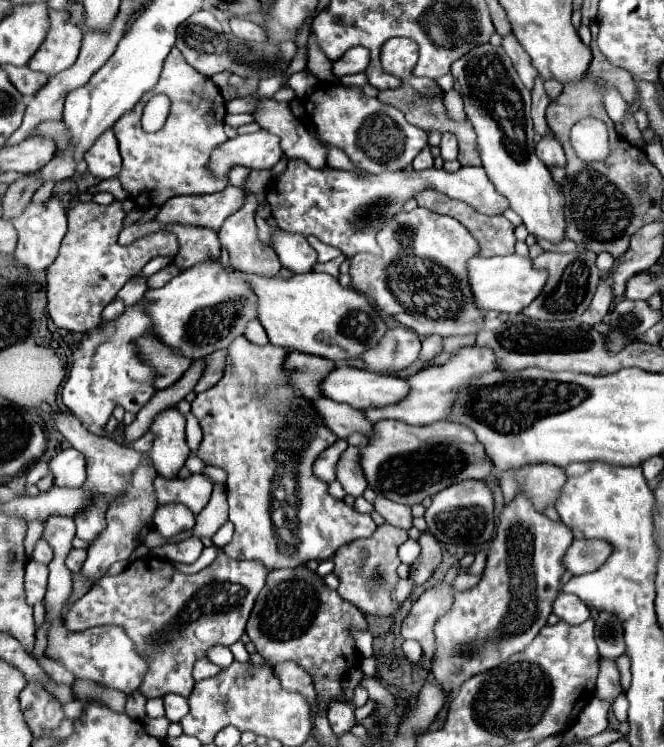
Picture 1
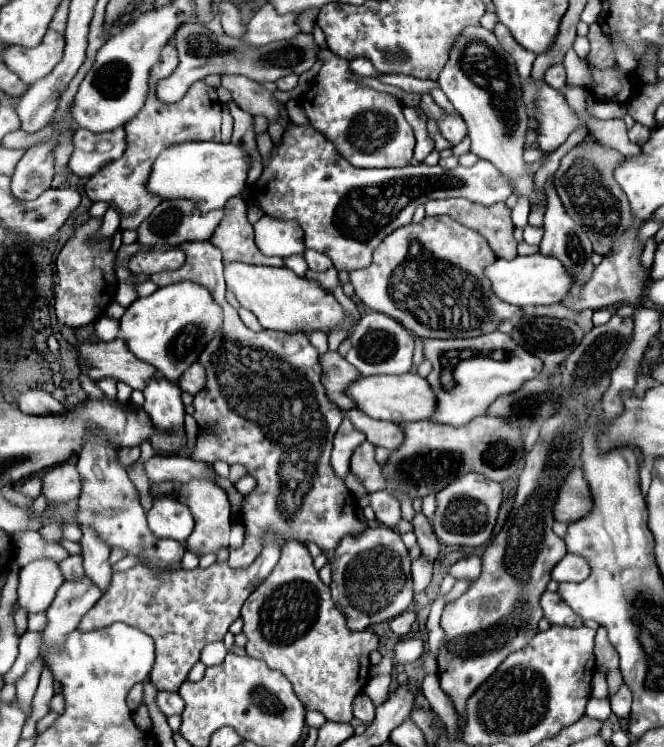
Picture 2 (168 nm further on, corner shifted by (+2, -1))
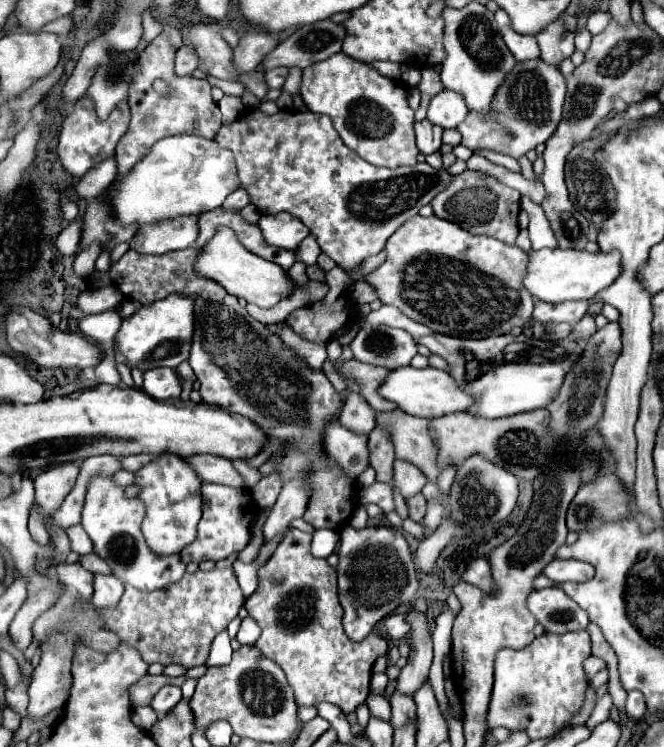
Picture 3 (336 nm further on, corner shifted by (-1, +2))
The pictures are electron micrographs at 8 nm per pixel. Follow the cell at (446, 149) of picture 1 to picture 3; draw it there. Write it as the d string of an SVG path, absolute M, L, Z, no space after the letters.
M450 90L438 92L428 106L428 120L442 128L458 128L468 116L468 108L460 94L452 94Z

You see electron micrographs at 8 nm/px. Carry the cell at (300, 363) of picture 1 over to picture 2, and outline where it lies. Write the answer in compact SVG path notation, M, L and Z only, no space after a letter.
M327 351L325 355L321 355L319 361L323 367L321 383L327 389L327 397L335 401L341 409L355 409L357 403L345 391L353 381L361 377L361 373L357 373L357 369L353 369L353 365L345 361L345 357L333 351Z

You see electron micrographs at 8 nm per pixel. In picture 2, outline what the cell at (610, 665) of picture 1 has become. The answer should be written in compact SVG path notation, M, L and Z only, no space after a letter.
M621 685L619 691L611 697L611 709L613 709L613 713L619 719L627 719L629 713L631 713L631 701L633 701L631 691L627 689L627 685Z

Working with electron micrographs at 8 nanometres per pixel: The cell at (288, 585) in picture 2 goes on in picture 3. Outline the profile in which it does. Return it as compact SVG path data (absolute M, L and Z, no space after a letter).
M290 528L272 558L258 570L258 590L246 600L244 606L262 628L262 634L256 640L256 648L260 648L266 658L276 662L286 672L298 706L316 706L320 702L330 702L336 704L344 714L352 714L360 704L364 704L370 692L372 666L378 656L384 656L388 652L388 644L376 632L370 632L364 642L352 642L346 636L342 628L342 606L338 602L336 570L328 566L326 560L314 558L310 554L310 542L312 534Z

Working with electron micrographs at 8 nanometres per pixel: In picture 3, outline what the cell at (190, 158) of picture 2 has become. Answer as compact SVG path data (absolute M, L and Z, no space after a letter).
M178 134L178 136L168 136L156 142L152 146L150 154L144 156L128 176L122 178L122 182L112 190L110 194L110 204L114 208L116 218L122 224L148 224L148 222L158 222L164 218L174 218L182 214L202 214L214 208L220 208L226 200L228 194L240 188L240 178L238 178L238 168L234 162L234 156L230 150L220 148L216 140L200 138L196 134Z

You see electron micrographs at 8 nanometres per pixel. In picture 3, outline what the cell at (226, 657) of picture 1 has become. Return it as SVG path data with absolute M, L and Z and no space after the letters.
M224 630L224 632L220 632L220 634L214 638L206 666L220 666L220 664L228 664L228 662L230 662L230 656L232 656L230 636L228 636L228 632Z

